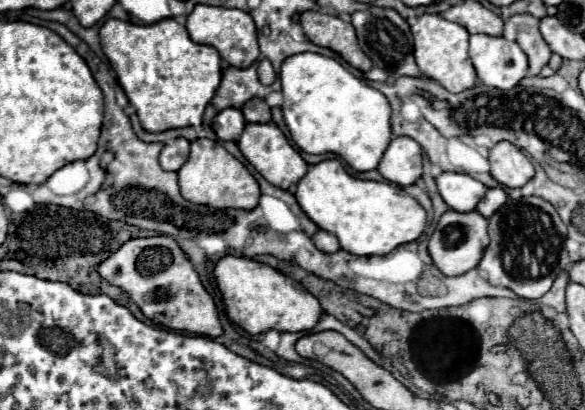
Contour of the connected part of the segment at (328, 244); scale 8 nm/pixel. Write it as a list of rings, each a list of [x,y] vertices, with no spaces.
[[[318,231],[318,233],[314,235],[314,243],[316,243],[316,247],[318,247],[320,251],[324,251],[324,253],[336,253],[336,251],[340,251],[338,239],[336,239],[332,233],[326,233],[326,231]]]

